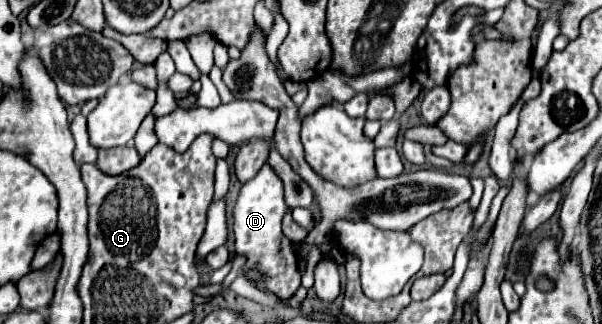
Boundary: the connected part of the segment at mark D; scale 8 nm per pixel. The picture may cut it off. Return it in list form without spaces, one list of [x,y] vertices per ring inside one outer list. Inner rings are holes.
[[[265,165],[261,171],[243,183],[239,199],[233,209],[233,231],[235,231],[235,253],[245,257],[241,273],[257,269],[261,279],[253,279],[253,285],[265,293],[273,293],[285,307],[289,299],[301,287],[301,273],[297,267],[297,251],[293,241],[289,241],[281,231],[281,219],[287,213],[283,201],[283,183],[275,171]]]

